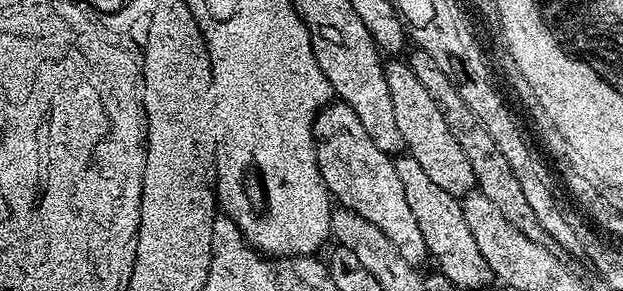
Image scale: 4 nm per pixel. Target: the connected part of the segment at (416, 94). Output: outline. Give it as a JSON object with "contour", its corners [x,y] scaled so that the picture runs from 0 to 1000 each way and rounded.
{"contour":[[[648,203],[626,206],[631,210],[618,220],[618,278],[628,323],[628,364],[634,375],[634,419],[640,433],[640,460],[647,460],[648,519],[663,536],[666,557],[679,570],[679,588],[706,646],[717,653],[717,667],[735,680],[751,674],[766,646],[762,584],[756,584],[756,553],[743,522],[737,474],[730,474],[724,433],[717,426],[717,405],[711,405],[711,378],[705,378],[698,337],[692,337],[679,282],[666,268]]]}

